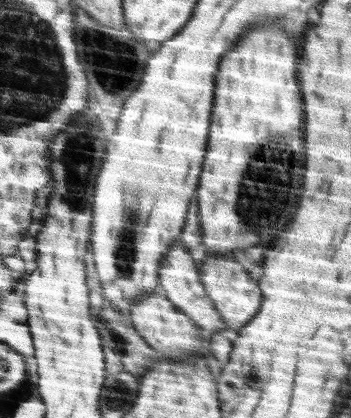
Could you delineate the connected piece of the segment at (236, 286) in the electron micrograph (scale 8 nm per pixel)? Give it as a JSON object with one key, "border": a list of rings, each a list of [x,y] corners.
{"border":[[[223,255],[204,257],[203,261],[198,263],[198,270],[204,290],[213,300],[227,328],[237,331],[258,315],[262,307],[262,289],[257,287],[257,281],[247,275],[245,268],[235,258]]]}

